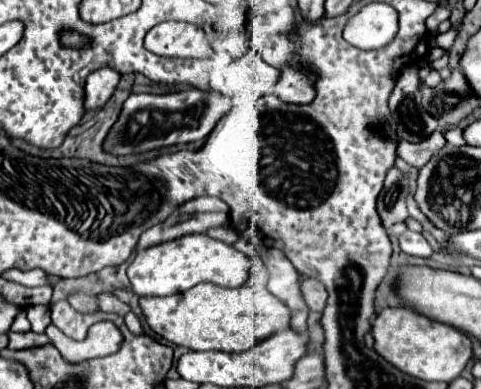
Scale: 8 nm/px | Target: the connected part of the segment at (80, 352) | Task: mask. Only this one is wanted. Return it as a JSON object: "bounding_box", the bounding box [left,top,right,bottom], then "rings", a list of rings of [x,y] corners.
{"bounding_box":[46,321,124,362],"rings":[[[111,321],[95,323],[89,328],[85,340],[79,342],[66,338],[54,324],[46,328],[46,334],[54,342],[54,346],[62,352],[62,356],[66,360],[72,358],[72,362],[114,354],[119,350],[120,342],[124,340],[120,330]]]}

